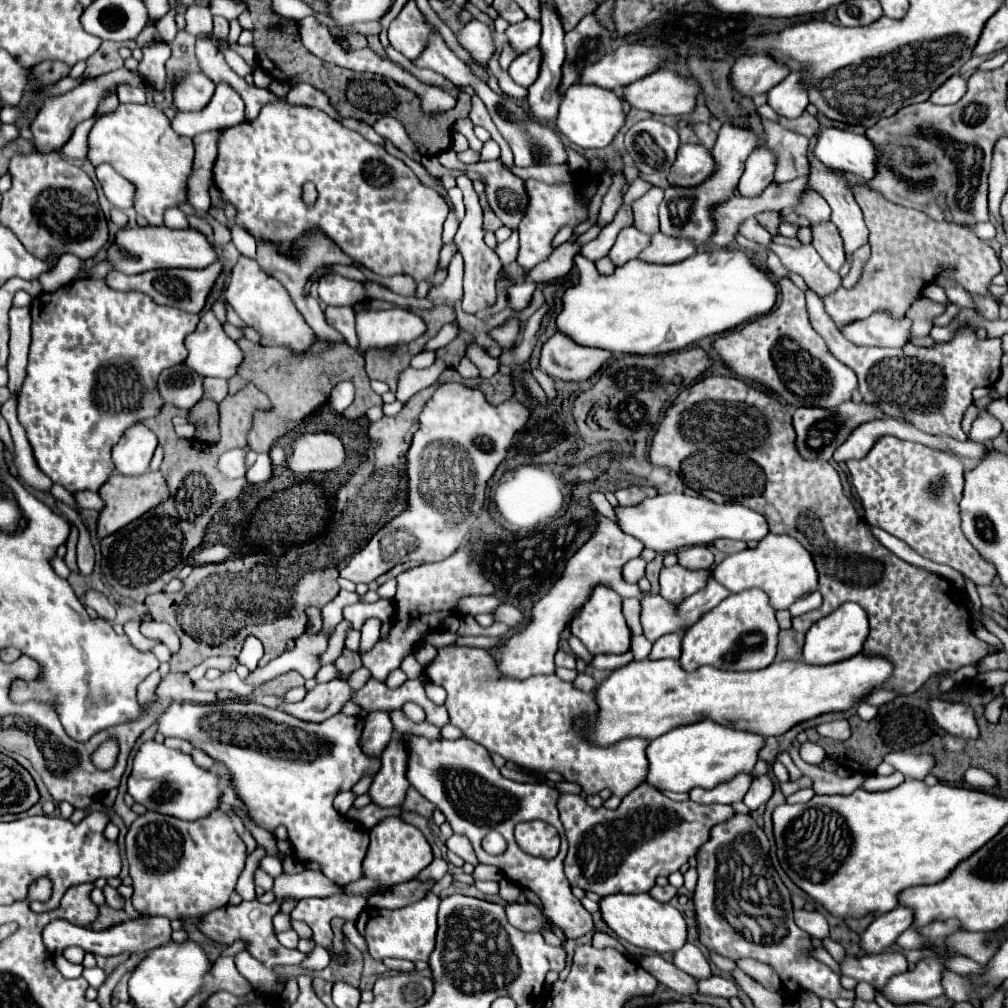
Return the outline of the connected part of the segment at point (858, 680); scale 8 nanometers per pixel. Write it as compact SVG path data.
M863 654L829 666L773 662L773 666L755 672L723 672L701 666L693 674L687 674L677 660L633 660L595 688L595 720L585 712L573 718L573 726L577 732L585 732L593 746L611 746L623 738L653 740L675 726L705 718L735 730L779 736L803 720L859 704L861 696L889 676L891 664L885 658Z

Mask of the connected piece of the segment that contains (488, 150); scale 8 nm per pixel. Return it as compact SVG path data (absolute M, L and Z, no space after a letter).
M490 139L486 143L484 143L483 148L480 151L480 154L481 161L497 159L500 157L500 147L493 139Z

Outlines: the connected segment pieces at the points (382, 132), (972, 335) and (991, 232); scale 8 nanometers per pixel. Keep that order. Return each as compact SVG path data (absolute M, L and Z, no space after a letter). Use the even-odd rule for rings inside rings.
M381 118L381 120L377 120L377 124L373 126L375 128L375 132L379 134L379 136L383 136L383 138L387 138L387 140L391 140L399 150L403 150L409 158L413 158L413 160L419 160L421 156L417 154L417 148L415 148L415 144L411 142L411 138L407 136L407 132L405 132L405 128L401 126L401 122L399 120L395 120L395 118Z
M805 290L807 310L813 328L823 336L827 348L843 364L851 366L859 380L859 392L867 404L879 406L883 416L905 420L927 434L945 434L955 440L967 440L961 430L961 418L973 402L971 390L977 386L993 386L999 378L1001 338L979 338L973 326L959 326L949 342L931 348L905 344L903 348L863 348L849 342L835 322L823 310L823 298L813 290Z
M979 222L979 224L975 224L975 226L967 226L967 224L961 224L963 228L967 228L967 230L971 230L971 234L975 234L977 238L981 238L981 240L993 240L995 238L995 226L991 224L991 222Z

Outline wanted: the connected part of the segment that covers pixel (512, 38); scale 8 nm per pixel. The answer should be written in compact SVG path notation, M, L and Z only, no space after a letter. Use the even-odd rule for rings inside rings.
M525 18L523 22L517 22L517 24L511 24L507 30L505 30L505 38L509 42L509 46L517 52L517 54L523 54L531 48L535 48L539 44L539 38L541 38L541 24L537 20L531 20L531 18Z

